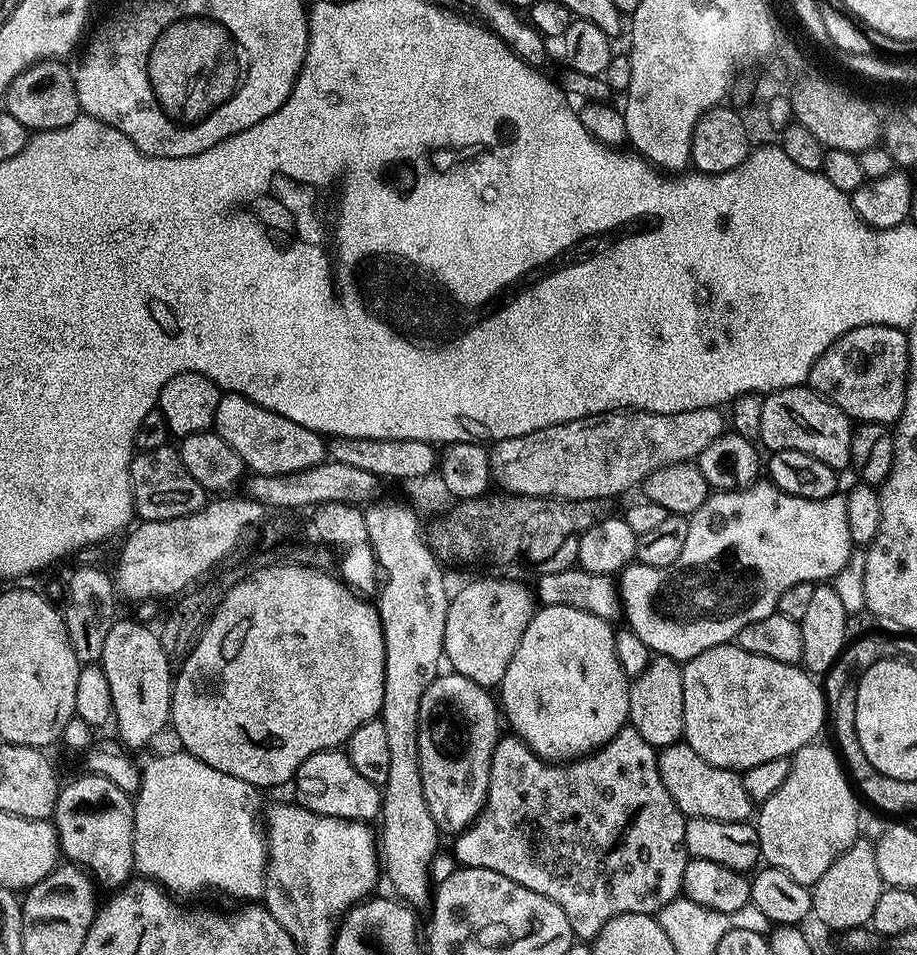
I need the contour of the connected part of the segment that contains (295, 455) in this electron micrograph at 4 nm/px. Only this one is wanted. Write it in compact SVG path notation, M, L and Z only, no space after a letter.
M224 392L218 402L214 430L244 459L245 469L257 476L281 476L310 470L326 459L326 440L298 422L290 422L274 410L258 406L249 396L237 392Z

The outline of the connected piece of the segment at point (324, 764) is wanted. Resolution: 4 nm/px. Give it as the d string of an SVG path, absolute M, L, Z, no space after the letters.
M340 750L315 752L302 766L298 766L294 777L296 796L301 808L314 814L333 816L343 820L362 820L372 822L380 814L381 789L370 778L362 778L358 770L348 761L347 755Z

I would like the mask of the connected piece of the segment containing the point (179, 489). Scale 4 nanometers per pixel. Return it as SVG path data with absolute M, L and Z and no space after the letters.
M172 446L149 452L139 451L133 455L130 482L132 483L132 501L136 507L135 515L141 521L182 518L186 514L194 514L206 503L204 488L198 482L194 482L190 470L182 466L179 451Z

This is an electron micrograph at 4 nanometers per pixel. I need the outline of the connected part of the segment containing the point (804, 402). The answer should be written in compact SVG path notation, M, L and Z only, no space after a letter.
M787 388L764 396L759 443L765 444L772 452L802 450L802 454L810 454L818 458L818 462L826 462L826 466L843 470L852 463L850 442L853 427L850 417L837 404L821 396L815 388Z

